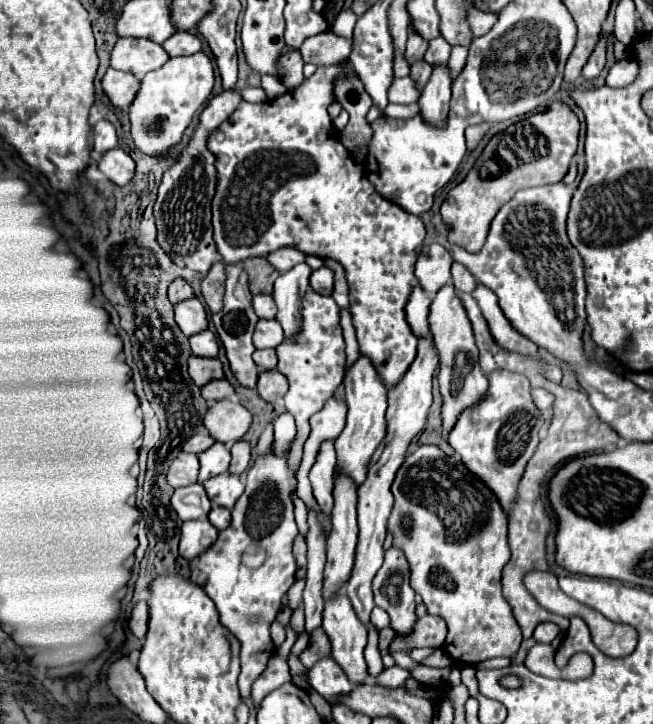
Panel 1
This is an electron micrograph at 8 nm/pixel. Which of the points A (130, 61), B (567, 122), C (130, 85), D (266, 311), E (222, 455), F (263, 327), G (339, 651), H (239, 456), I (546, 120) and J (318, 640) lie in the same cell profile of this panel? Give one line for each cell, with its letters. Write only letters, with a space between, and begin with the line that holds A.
A
B I
C
D
E
F
G
H
J

